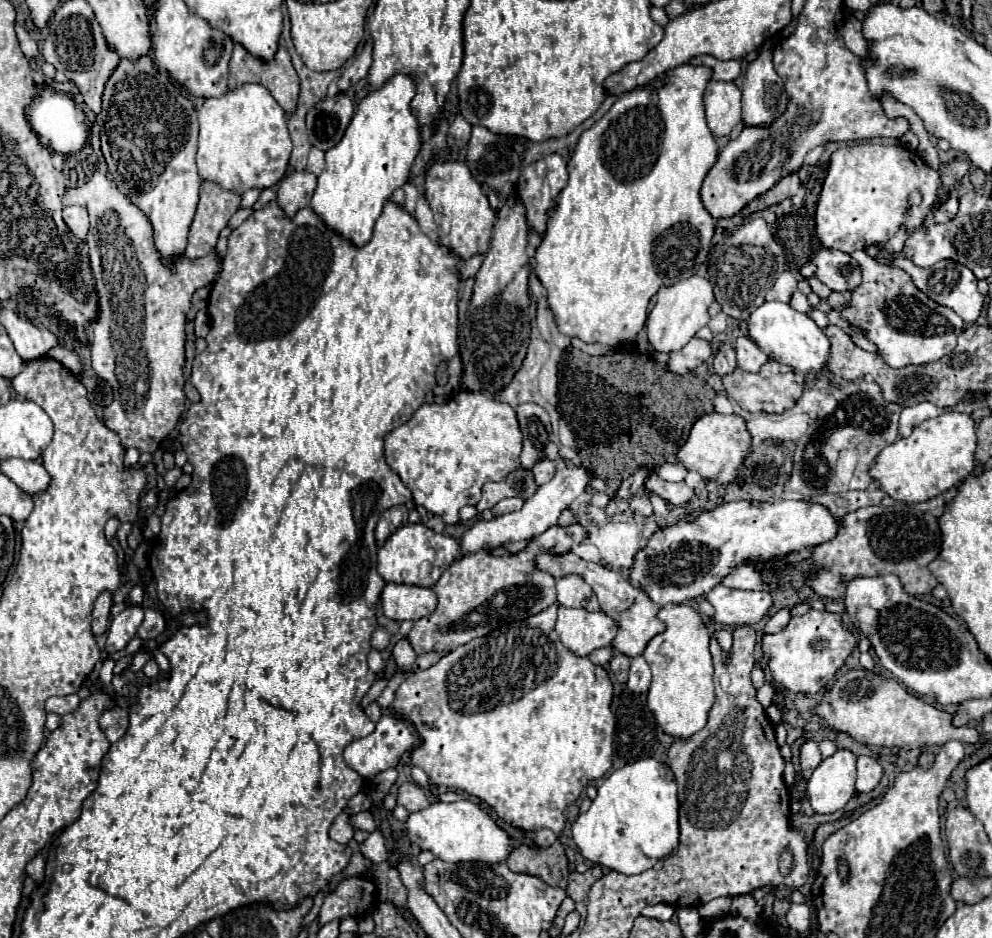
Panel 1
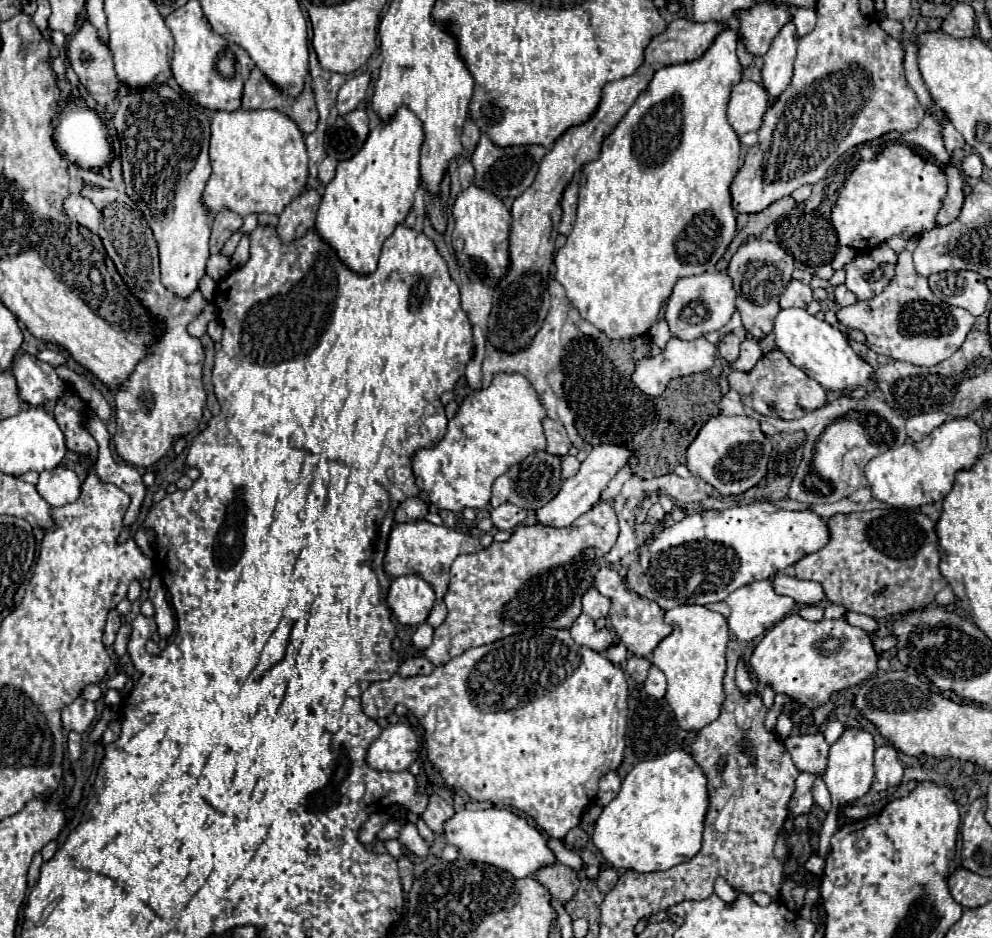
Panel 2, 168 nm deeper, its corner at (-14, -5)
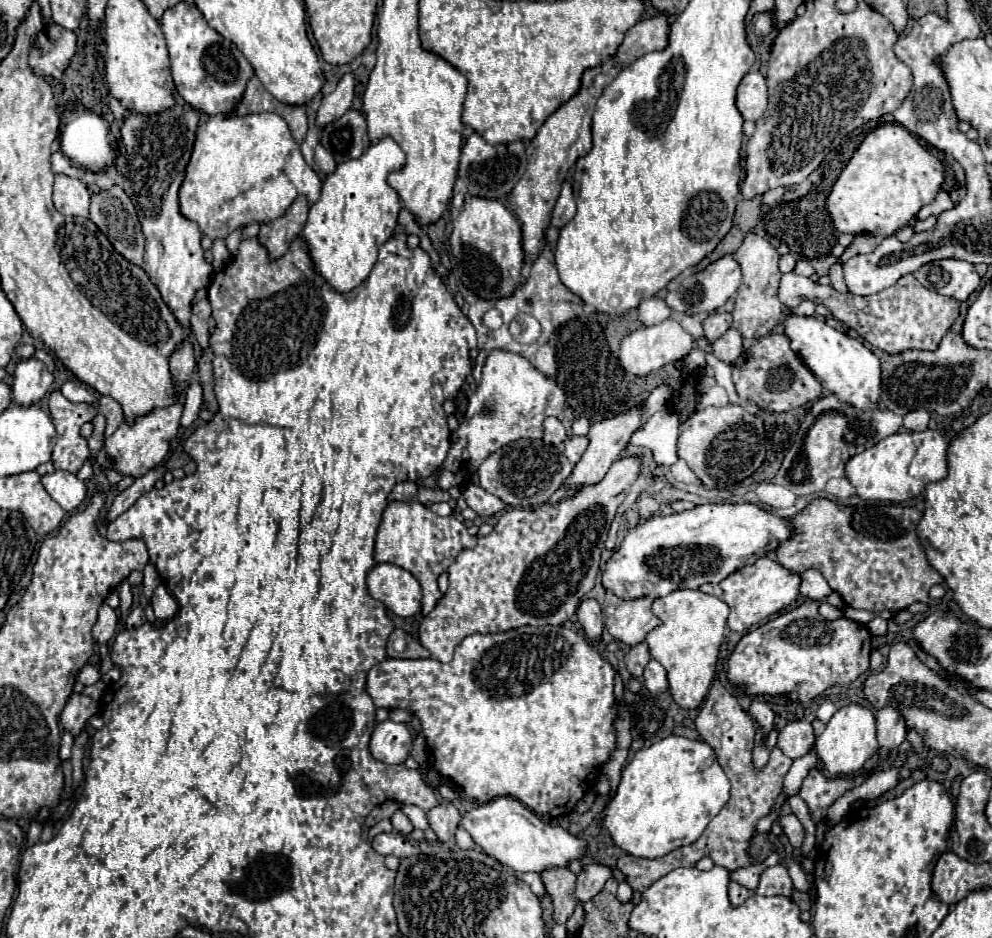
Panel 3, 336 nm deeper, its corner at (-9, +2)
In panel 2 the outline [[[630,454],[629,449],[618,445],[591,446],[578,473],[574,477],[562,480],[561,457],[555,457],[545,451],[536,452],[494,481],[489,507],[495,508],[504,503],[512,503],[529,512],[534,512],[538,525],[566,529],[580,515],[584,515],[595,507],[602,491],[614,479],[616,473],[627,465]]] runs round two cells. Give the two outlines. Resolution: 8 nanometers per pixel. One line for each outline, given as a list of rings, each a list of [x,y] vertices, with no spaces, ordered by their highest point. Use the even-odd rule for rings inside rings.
[[[603,444],[589,447],[587,457],[581,463],[578,473],[574,477],[563,480],[556,497],[536,510],[536,524],[554,529],[570,527],[575,519],[595,507],[602,491],[614,479],[616,473],[627,465],[630,454],[629,449],[618,445]]]
[[[545,451],[536,452],[518,465],[514,465],[492,484],[490,508],[500,507],[504,503],[512,503],[529,512],[536,512],[543,505],[552,501],[561,489],[561,457],[555,457]]]

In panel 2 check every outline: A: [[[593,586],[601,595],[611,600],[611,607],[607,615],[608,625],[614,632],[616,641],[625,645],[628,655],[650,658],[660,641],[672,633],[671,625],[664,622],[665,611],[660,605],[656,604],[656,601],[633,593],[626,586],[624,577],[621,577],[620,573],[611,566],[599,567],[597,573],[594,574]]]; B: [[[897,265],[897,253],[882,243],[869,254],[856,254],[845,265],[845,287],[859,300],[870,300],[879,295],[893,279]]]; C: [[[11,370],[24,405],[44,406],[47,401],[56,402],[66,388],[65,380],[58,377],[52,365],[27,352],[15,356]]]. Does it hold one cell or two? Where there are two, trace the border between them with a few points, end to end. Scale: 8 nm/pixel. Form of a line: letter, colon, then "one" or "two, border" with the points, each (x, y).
A: one
B: two, border (870, 253), (876, 261), (894, 266)
C: one

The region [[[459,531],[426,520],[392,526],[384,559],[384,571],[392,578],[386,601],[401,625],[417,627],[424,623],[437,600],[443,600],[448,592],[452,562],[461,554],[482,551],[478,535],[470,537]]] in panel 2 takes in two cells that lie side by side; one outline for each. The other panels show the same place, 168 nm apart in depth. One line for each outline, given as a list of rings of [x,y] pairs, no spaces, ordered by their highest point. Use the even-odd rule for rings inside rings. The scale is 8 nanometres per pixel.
[[[426,520],[413,523],[399,523],[392,526],[388,538],[388,548],[384,559],[384,571],[390,578],[402,575],[416,575],[433,587],[439,600],[448,592],[449,573],[452,562],[461,554],[472,554],[482,551],[479,537],[470,537],[458,533],[460,529],[450,529],[443,525],[434,525]]]
[[[416,575],[393,578],[386,598],[401,625],[416,627],[428,619],[437,600],[433,587]]]

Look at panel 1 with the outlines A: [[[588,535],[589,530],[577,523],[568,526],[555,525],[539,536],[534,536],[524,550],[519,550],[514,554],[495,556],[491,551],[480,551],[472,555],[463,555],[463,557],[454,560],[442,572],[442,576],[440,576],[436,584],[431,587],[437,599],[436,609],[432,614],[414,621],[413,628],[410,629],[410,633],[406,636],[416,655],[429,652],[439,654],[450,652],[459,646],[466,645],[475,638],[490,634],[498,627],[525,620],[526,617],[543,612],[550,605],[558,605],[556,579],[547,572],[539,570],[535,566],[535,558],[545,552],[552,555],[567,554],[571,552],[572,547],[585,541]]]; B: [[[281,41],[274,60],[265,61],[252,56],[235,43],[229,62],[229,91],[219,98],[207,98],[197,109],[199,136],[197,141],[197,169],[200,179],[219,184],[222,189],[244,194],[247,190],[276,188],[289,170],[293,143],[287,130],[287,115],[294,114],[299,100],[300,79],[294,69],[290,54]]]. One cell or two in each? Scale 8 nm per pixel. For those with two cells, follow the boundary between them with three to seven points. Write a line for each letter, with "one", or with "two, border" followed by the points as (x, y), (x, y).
A: one
B: two, border (229, 91), (246, 82), (259, 83), (269, 92), (286, 115)

